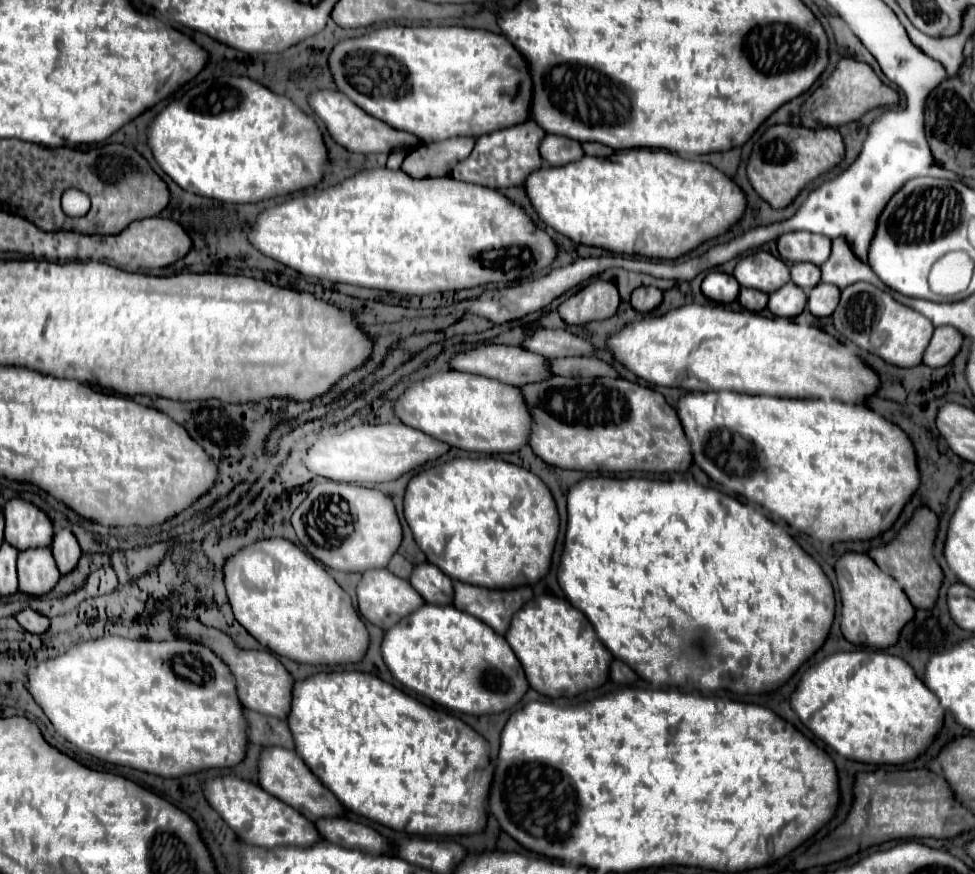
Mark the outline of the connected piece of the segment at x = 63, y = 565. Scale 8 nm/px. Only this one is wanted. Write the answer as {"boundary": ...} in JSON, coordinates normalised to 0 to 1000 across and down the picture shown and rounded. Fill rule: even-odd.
{"boundary":[[[73,606],[56,609],[52,632],[54,632],[54,638],[56,638],[58,650],[61,650],[63,657],[69,657],[71,652],[77,652],[77,648],[83,638],[83,627],[79,622],[79,616],[73,611]]]}

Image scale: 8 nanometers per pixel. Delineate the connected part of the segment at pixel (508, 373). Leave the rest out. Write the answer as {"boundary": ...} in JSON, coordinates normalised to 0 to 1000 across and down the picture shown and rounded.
{"boundary":[[[493,396],[489,400],[481,400],[475,403],[471,407],[467,407],[465,412],[465,421],[471,426],[485,426],[485,428],[493,428],[524,442],[538,442],[543,437],[555,437],[559,432],[565,432],[567,428],[563,428],[563,423],[559,423],[559,414],[563,414],[563,410],[555,407],[555,405],[547,405],[538,398],[532,396]]]}

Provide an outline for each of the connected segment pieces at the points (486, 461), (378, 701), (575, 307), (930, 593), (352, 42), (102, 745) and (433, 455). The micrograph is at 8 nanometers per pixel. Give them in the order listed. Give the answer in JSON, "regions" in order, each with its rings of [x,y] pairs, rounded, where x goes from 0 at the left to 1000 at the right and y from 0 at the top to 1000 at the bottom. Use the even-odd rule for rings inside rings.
{"regions":[[[[471,524],[430,540],[422,547],[415,563],[415,593],[440,645],[465,664],[508,675],[547,670],[559,661],[573,611],[573,586],[557,549],[512,524]]],[[[342,769],[342,771],[323,771],[321,776],[315,776],[311,780],[303,783],[301,789],[301,805],[298,805],[298,815],[296,815],[296,833],[301,838],[303,844],[303,856],[305,863],[313,870],[313,874],[321,881],[321,886],[325,886],[329,890],[329,895],[364,931],[383,938],[387,943],[393,943],[397,947],[403,947],[407,952],[415,952],[415,954],[426,954],[426,957],[469,957],[469,954],[491,954],[497,950],[499,945],[499,913],[502,913],[502,899],[506,890],[497,890],[497,881],[504,876],[504,867],[502,867],[502,851],[499,847],[487,838],[483,831],[479,831],[475,824],[471,824],[469,819],[463,819],[458,815],[446,812],[436,808],[434,803],[430,803],[428,799],[411,792],[409,787],[389,778],[387,773],[381,771],[372,771],[372,769]],[[491,879],[491,888],[481,888],[483,883],[487,883]]],[[[608,318],[590,339],[573,350],[573,362],[579,371],[604,371],[610,366],[623,366],[633,357],[637,341],[627,323]]],[[[943,581],[936,588],[934,597],[922,609],[922,613],[914,622],[910,622],[906,627],[897,627],[891,632],[891,636],[899,643],[899,648],[906,654],[916,657],[916,661],[926,670],[934,691],[938,696],[945,696],[945,698],[953,698],[959,693],[959,689],[963,684],[963,673],[967,668],[967,652],[957,636],[961,604],[963,604],[961,588],[955,586],[953,581]]],[[[395,30],[389,34],[376,37],[374,41],[348,48],[337,64],[337,76],[339,76],[339,82],[348,98],[348,105],[358,110],[376,130],[397,140],[399,144],[403,144],[407,149],[422,151],[428,158],[432,158],[434,162],[456,160],[456,158],[465,158],[465,156],[481,156],[481,153],[485,153],[485,158],[491,158],[493,153],[504,153],[506,149],[514,149],[514,144],[528,144],[528,142],[541,140],[541,135],[543,135],[543,117],[547,112],[547,94],[543,89],[543,71],[538,71],[538,66],[534,66],[530,55],[516,39],[473,32],[473,30],[461,30],[461,32],[458,30]]],[[[108,728],[81,735],[56,755],[30,767],[30,792],[46,812],[56,835],[85,860],[124,876],[134,876],[167,890],[186,890],[212,879],[237,879],[253,865],[251,808],[243,799],[235,762],[210,739],[190,732],[132,732]],[[186,748],[186,771],[179,769],[179,751]]],[[[372,485],[360,492],[354,492],[346,499],[337,499],[327,503],[313,524],[315,535],[323,542],[348,549],[348,551],[364,551],[364,554],[387,554],[401,551],[411,547],[413,542],[426,538],[428,533],[438,531],[440,526],[448,526],[461,517],[461,508],[448,506],[448,501],[440,501],[440,497],[432,497],[432,492],[424,492],[415,485]]]]}

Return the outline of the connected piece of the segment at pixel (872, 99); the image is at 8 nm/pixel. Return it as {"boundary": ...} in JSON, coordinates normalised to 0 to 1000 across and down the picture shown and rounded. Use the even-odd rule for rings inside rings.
{"boundary":[[[865,66],[861,69],[852,89],[842,101],[838,101],[824,119],[822,140],[828,146],[861,146],[865,142],[879,140],[893,124],[920,121],[920,119],[922,119],[922,108],[916,101],[908,98],[893,76],[879,71],[875,66]]]}

